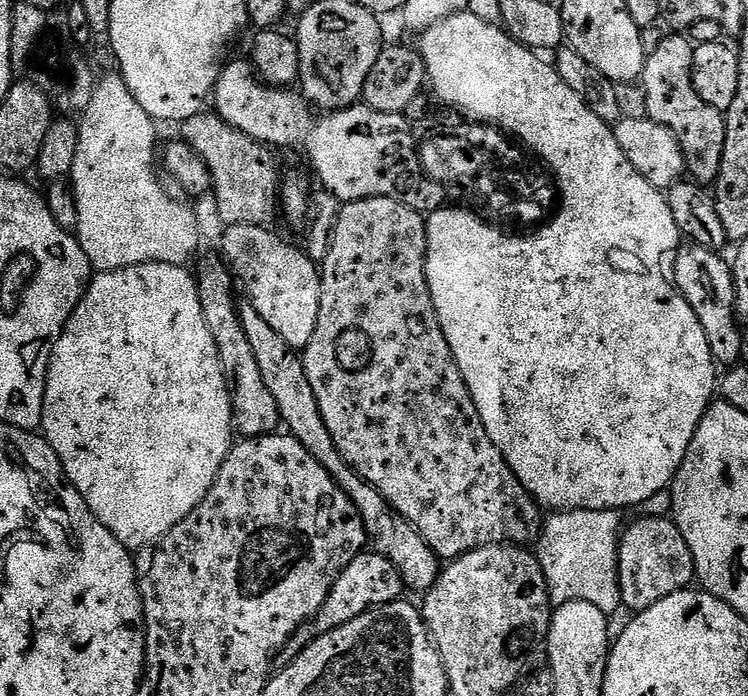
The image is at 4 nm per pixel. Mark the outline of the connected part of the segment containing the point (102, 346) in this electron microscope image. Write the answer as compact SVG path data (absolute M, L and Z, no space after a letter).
M143 264L93 275L84 299L80 301L80 305L64 327L56 349L52 351L52 363L48 365L42 435L58 454L69 485L76 488L78 494L82 494L94 518L98 518L98 522L102 522L102 526L106 526L106 530L110 530L110 534L114 534L114 538L118 538L118 542L122 542L122 546L129 550L144 548L152 543L155 545L172 529L183 524L205 500L209 499L216 479L220 477L221 468L234 451L234 444L233 441L230 442L228 432L232 390L220 361L214 334L210 334L210 326L206 326L206 314L202 314L200 285L197 277L191 276L188 270L179 264Z

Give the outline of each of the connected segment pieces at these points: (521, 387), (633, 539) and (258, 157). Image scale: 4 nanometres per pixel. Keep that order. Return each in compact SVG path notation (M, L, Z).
M465 10L447 16L421 36L424 37L420 40L418 51L424 60L426 80L430 85L430 92L432 88L433 94L441 100L440 104L456 108L464 115L500 120L504 128L520 132L520 136L524 136L524 140L532 144L532 149L547 157L554 165L562 181L566 202L560 224L556 224L556 228L548 228L548 232L544 232L544 236L536 236L536 240L503 240L501 236L488 231L488 228L476 224L472 217L463 214L442 214L436 216L436 220L426 220L426 282L430 286L442 334L446 334L446 342L450 342L454 362L462 374L469 394L473 396L474 406L481 415L482 426L486 428L486 434L493 440L494 446L504 456L505 462L512 468L522 486L540 506L549 504L552 510L621 510L620 508L628 508L631 504L644 504L651 496L658 495L668 483L669 487L677 479L690 450L690 442L713 403L712 395L716 396L718 392L718 365L712 357L710 342L702 330L702 322L698 322L698 314L694 314L690 302L686 302L683 294L677 292L669 273L668 276L664 273L664 267L673 263L676 253L682 247L682 233L674 222L674 214L670 214L667 195L646 182L646 178L642 178L642 174L638 174L638 170L630 166L630 158L626 158L626 154L622 154L622 146L618 146L613 125L604 124L587 99L566 86L566 82L556 73L551 63L548 61L547 64L533 49L525 48L523 44L513 40L507 31L495 23Z
M671 519L640 520L629 532L627 529L626 540L640 551L637 560L630 561L628 565L625 563L622 568L620 588L623 599L628 604L656 604L662 597L687 589L691 585L688 583L694 580L692 551Z
M201 114L187 121L188 136L186 143L200 156L211 176L211 195L216 195L216 212L220 215L221 225L241 224L242 226L268 226L273 222L280 202L282 175L276 169L276 160L265 145L251 140L236 128L232 128L225 120L215 114Z

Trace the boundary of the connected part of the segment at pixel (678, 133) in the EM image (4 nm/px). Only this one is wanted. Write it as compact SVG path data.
M668 35L672 36L666 37L653 52L651 49L650 55L644 61L642 87L648 119L653 120L655 124L661 124L666 130L670 130L670 134L674 134L674 138L678 138L687 175L700 186L711 185L720 173L726 116L725 113L702 102L698 90L694 90L694 44L683 40L680 37L683 35Z

